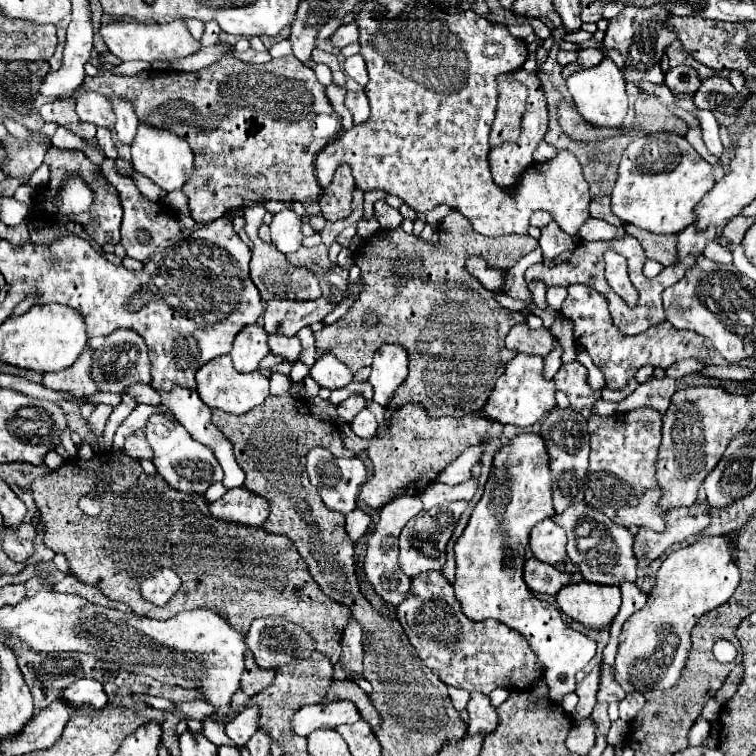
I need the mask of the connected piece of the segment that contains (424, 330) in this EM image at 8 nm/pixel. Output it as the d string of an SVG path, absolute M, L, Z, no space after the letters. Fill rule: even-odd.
M451 211L439 225L439 245L431 247L423 239L405 233L401 227L397 229L381 229L371 239L365 239L363 249L357 251L355 263L361 269L361 279L365 287L353 307L347 311L345 317L335 321L333 325L325 325L321 331L315 333L317 343L317 357L325 351L333 351L337 359L341 359L353 373L355 365L371 365L371 357L381 343L397 343L407 349L409 353L409 375L407 383L401 385L399 397L393 397L389 403L391 409L403 403L423 403L429 415L441 417L463 417L467 413L479 413L485 407L487 397L493 391L495 379L505 371L509 359L515 357L513 351L505 347L505 335L515 323L523 323L523 315L517 311L503 309L495 299L493 291L487 291L465 267L469 257L483 257L491 259L491 267L509 269L513 267L523 255L531 253L537 247L537 239L531 235L503 235L503 237L487 237L477 233L469 219L463 217L459 211ZM367 309L377 311L379 323L375 327L363 325L363 313Z

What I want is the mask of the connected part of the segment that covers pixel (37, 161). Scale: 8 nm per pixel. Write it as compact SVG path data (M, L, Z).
M31 131L29 137L17 139L7 133L1 139L1 171L7 177L17 177L23 183L29 183L35 169L43 163L47 151L51 149L51 137Z

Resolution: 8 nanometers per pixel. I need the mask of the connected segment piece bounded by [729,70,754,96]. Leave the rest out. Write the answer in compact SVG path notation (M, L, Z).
M737 70L730 71L729 80L740 95L746 96L754 94L745 87L745 78L742 73L739 73Z

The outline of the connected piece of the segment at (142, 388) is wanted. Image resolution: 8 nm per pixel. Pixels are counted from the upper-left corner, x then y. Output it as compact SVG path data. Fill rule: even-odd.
M133 383L125 389L125 393L129 393L137 403L145 403L145 405L155 405L159 407L161 399L159 393L151 387L151 385L143 385L143 383Z

